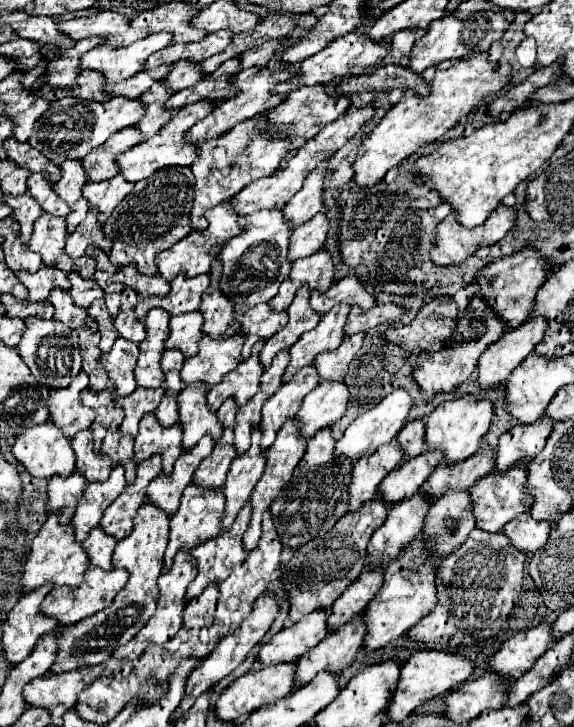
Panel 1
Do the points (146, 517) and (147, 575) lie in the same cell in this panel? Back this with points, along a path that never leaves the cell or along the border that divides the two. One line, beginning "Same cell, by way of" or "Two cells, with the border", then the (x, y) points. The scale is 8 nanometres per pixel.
Same cell, by way of (153, 539)

